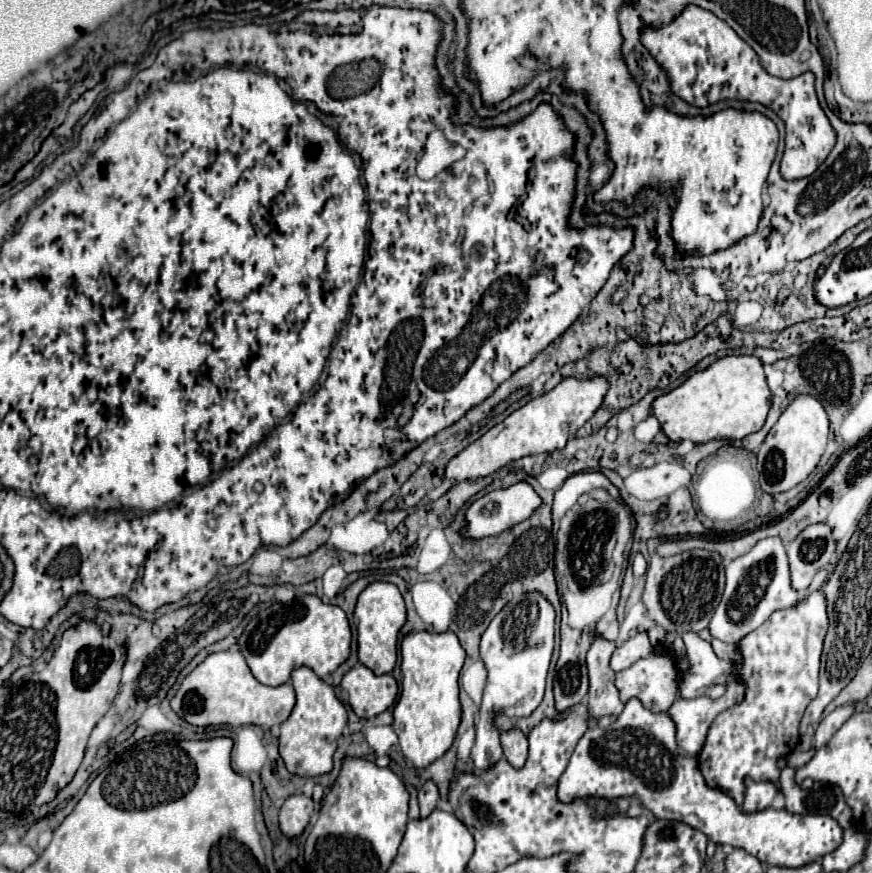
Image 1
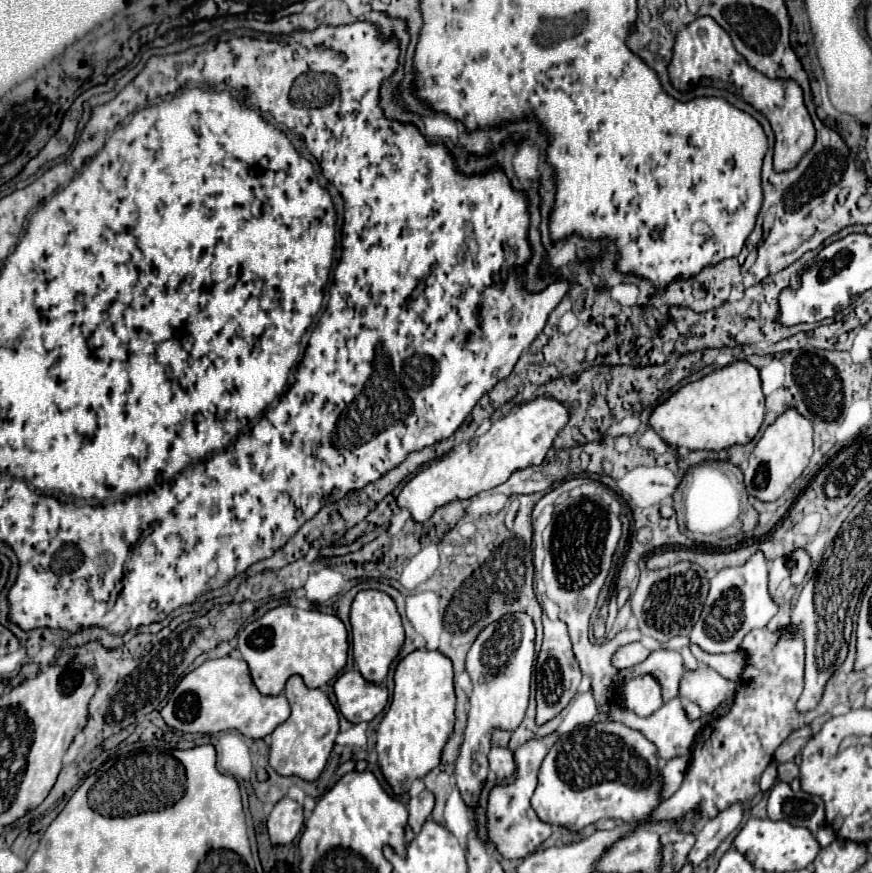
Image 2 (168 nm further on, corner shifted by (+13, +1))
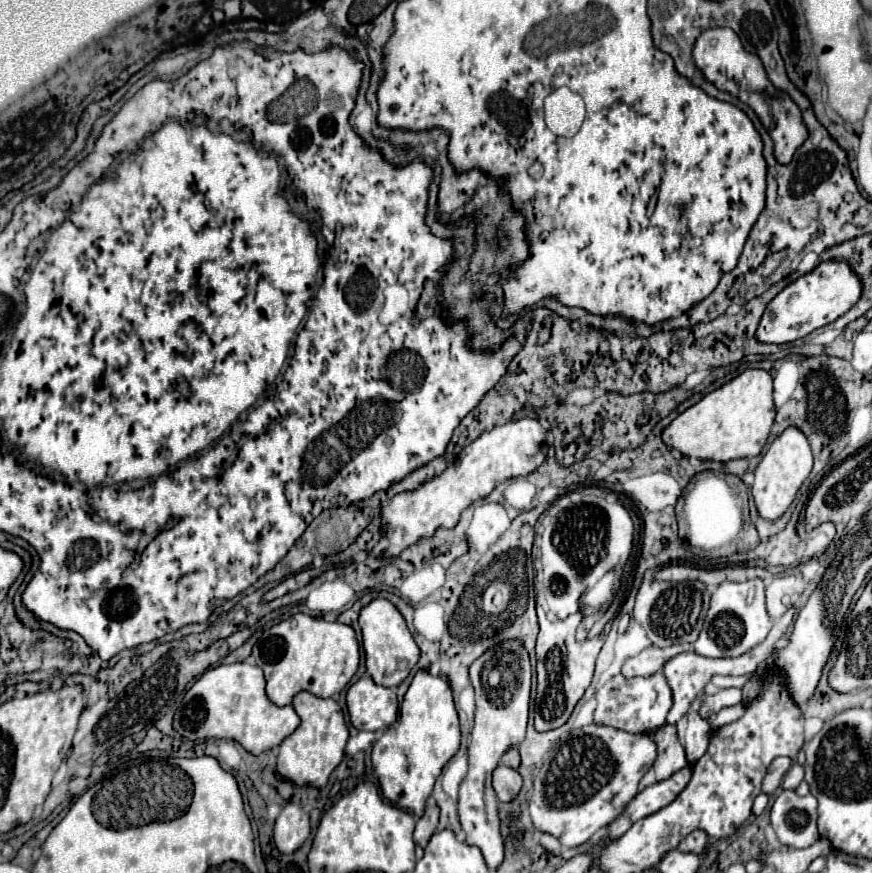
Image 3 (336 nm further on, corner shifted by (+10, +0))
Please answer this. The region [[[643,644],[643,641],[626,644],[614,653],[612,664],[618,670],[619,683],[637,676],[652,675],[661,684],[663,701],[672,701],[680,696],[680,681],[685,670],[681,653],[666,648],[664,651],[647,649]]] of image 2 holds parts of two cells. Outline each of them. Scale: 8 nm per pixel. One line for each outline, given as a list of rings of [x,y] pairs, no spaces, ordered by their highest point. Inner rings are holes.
[[[643,641],[626,644],[624,647],[619,648],[613,657],[612,664],[617,670],[630,669],[634,665],[638,665],[649,658],[652,653],[651,647],[643,647]]]
[[[652,649],[649,658],[642,661],[633,668],[618,670],[619,683],[627,682],[633,677],[642,675],[652,675],[662,687],[662,698],[664,702],[672,701],[672,699],[680,696],[680,681],[684,674],[684,666],[682,655],[680,652],[668,650],[656,651]]]

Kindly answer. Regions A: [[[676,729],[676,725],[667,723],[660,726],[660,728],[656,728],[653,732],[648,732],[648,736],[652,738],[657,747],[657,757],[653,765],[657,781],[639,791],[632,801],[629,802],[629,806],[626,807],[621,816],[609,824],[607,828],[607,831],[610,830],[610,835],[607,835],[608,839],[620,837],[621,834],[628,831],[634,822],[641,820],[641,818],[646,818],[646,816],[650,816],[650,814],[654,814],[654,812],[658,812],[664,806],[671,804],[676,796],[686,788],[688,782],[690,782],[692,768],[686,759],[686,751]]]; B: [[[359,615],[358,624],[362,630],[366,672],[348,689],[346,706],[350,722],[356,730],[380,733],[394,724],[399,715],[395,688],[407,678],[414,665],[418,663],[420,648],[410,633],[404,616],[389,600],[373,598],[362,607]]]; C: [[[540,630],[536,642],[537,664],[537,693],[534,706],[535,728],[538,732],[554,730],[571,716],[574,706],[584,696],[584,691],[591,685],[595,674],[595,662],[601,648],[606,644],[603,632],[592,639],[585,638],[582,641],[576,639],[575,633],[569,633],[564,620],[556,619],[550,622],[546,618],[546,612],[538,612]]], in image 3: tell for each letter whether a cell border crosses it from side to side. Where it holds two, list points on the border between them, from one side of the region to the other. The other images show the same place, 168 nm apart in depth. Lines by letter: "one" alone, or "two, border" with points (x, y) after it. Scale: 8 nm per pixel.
A: two, border (688, 765), (684, 765), (669, 777), (657, 781)
B: two, border (365, 673), (380, 685), (395, 687)
C: one

